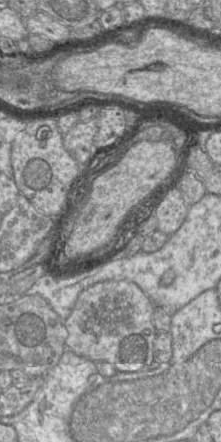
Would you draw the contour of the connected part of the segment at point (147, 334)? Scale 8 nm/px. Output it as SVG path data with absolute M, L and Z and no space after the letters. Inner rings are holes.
M128 280L104 281L96 283L82 291L70 315L64 320L67 330L65 347L93 362L106 361L118 372L145 371L154 358L153 344L157 330L152 322L154 304L137 286Z

